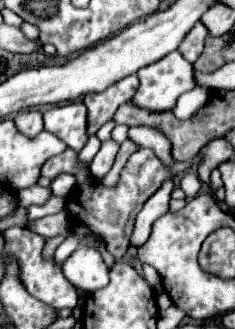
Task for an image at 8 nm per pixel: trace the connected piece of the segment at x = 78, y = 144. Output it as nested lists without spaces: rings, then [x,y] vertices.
[[[72,102],[44,112],[44,130],[56,134],[72,150],[80,152],[88,140],[86,136],[86,106]]]

